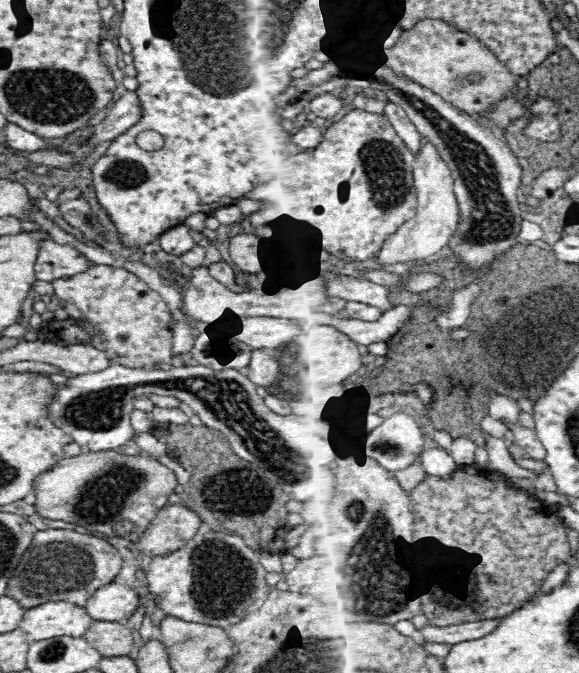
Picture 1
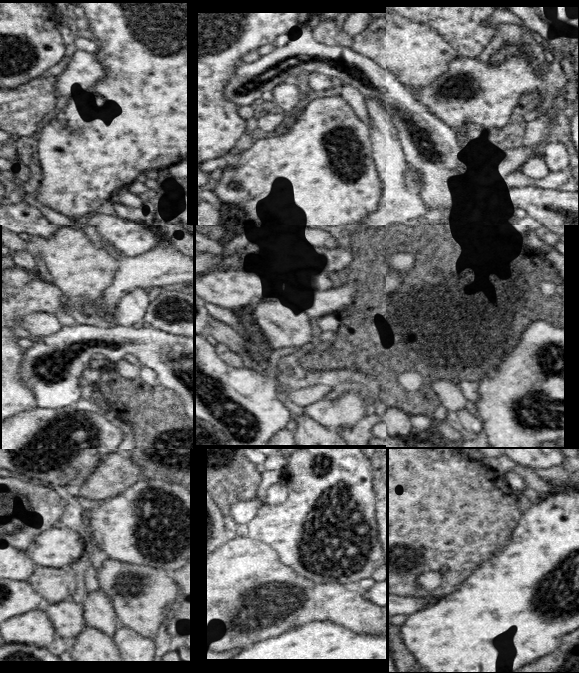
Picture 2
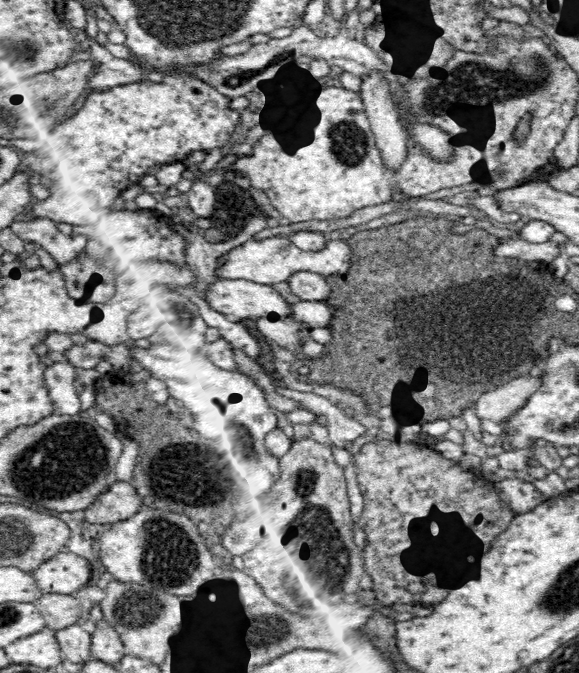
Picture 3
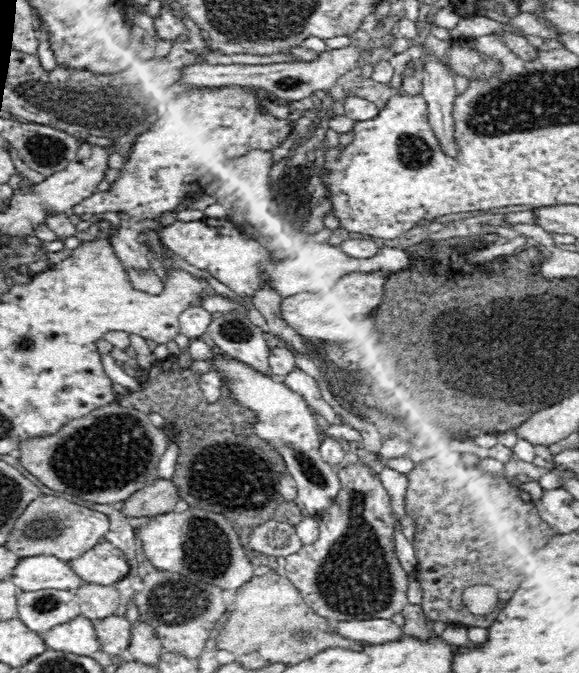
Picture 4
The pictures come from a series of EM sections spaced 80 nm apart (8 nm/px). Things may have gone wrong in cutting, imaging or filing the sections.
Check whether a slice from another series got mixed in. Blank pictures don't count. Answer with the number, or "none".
none

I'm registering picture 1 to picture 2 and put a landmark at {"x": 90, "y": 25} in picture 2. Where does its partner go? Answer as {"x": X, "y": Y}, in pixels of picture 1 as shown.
{"x": 140, "y": 65}

